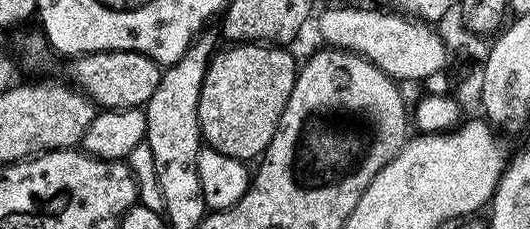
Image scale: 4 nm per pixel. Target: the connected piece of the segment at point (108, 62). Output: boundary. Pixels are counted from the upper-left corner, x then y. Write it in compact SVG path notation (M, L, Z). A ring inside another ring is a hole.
M88 52L71 59L69 79L81 88L99 109L142 108L160 86L163 69L143 52Z

